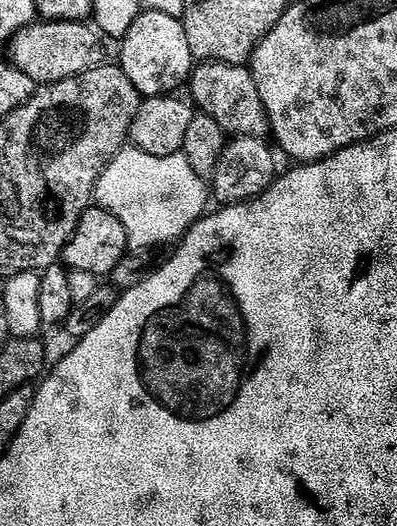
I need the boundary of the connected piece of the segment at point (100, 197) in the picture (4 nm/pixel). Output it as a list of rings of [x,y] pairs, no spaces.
[[[125,146],[118,155],[104,167],[104,173],[96,184],[95,203],[105,208],[122,226],[128,235],[128,246],[132,250],[156,248],[159,244],[179,241],[193,226],[200,221],[201,216],[209,211],[210,188],[206,180],[194,172],[190,162],[183,154],[175,156],[155,156],[146,154],[135,146]]]

